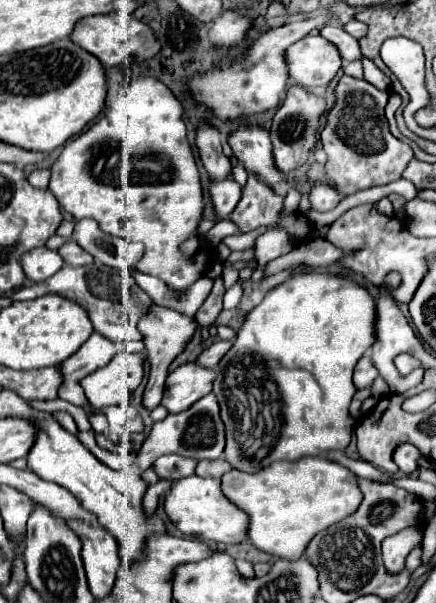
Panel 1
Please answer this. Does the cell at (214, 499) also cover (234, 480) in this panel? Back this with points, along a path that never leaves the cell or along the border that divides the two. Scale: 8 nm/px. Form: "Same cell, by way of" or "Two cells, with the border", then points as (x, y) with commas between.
Two cells, with the border (220, 478), (222, 490), (226, 494), (227, 499), (243, 509), (249, 516), (248, 542)

